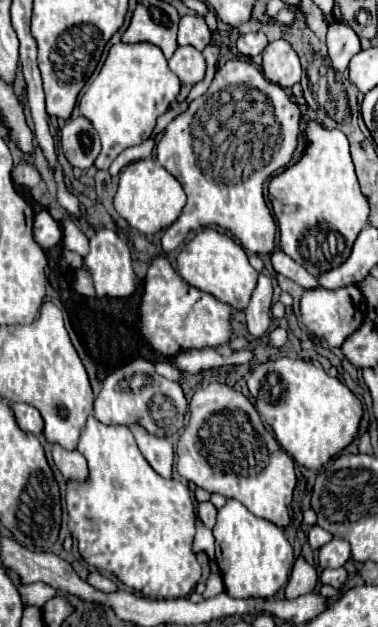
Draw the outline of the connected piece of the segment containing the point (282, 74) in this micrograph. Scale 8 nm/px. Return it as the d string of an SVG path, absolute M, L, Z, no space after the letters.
M279 39L267 45L263 53L261 69L269 81L277 83L283 89L289 89L301 81L299 57L285 39Z

